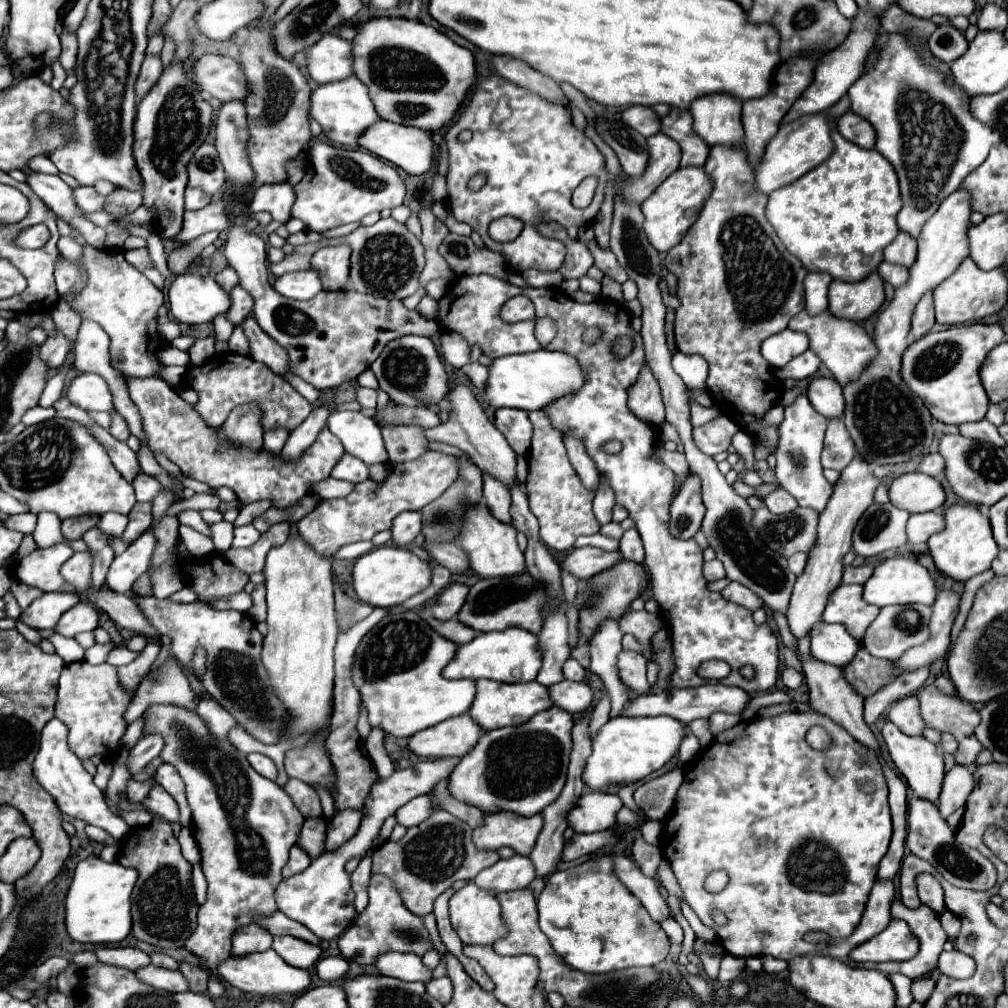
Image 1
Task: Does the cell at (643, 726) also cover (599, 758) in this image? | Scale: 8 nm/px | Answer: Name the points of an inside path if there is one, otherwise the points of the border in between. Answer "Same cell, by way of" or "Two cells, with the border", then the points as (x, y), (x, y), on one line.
Same cell, by way of (628, 740), (617, 744)

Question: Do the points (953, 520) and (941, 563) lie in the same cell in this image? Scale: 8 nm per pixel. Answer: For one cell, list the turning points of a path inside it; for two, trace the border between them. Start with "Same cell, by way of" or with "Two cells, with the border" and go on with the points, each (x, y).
Same cell, by way of (945, 559)

